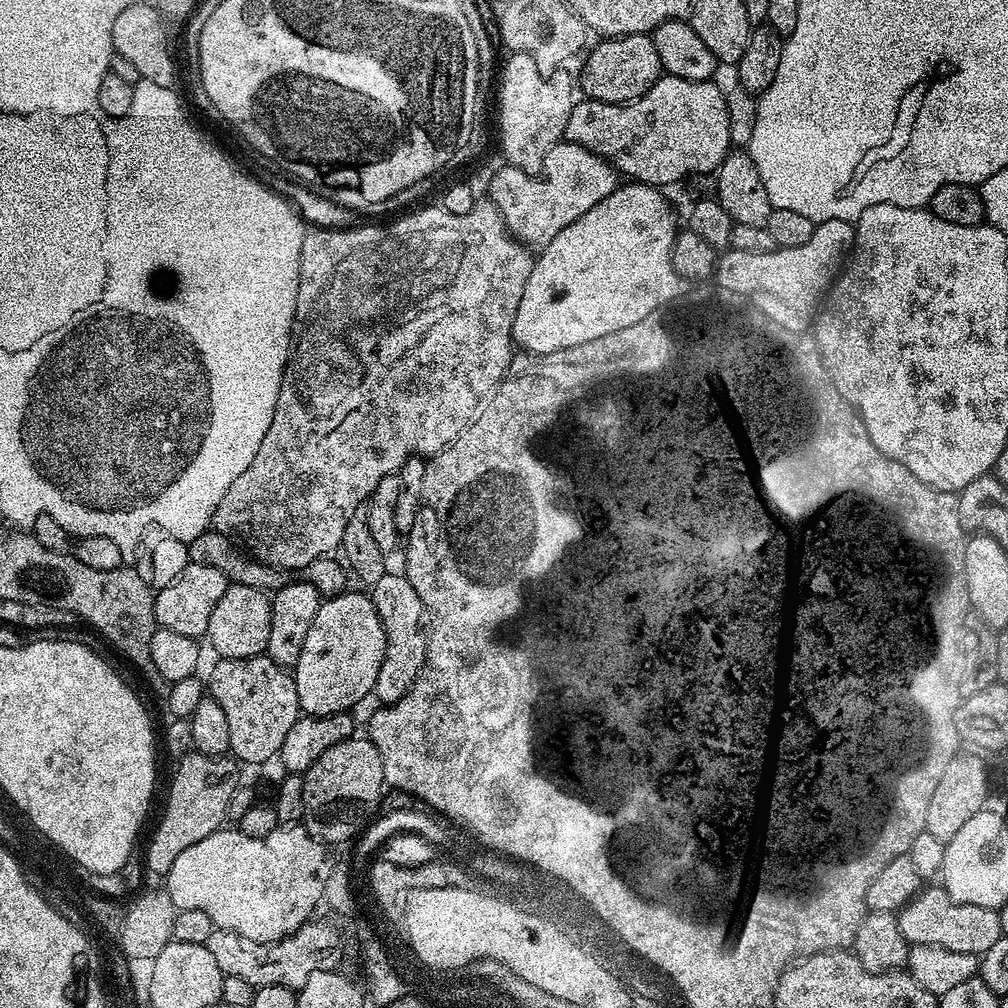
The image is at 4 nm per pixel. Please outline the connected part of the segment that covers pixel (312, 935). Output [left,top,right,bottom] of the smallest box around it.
[207,918,342,990]

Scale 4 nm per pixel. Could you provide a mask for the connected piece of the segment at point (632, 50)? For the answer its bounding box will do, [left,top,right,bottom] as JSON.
[578,35,664,104]

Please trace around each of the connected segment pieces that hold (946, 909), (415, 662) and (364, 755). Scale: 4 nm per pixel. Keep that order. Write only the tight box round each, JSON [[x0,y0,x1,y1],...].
[[898,887,1002,958],[370,571,428,705],[302,738,386,845]]

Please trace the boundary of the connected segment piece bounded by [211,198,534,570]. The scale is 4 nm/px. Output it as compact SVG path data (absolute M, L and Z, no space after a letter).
M488 198L477 199L475 206L470 210L470 214L462 214L461 216L450 214L445 208L433 206L433 208L424 208L421 212L412 212L409 216L404 216L401 220L394 221L393 224L372 224L369 228L355 226L344 229L313 227L311 230L305 231L304 241L302 242L302 254L300 255L300 277L298 278L296 313L292 319L292 343L288 354L288 364L284 368L282 386L278 390L278 402L274 410L274 418L270 422L270 430L266 430L266 438L262 438L262 446L258 446L258 454L254 454L254 462L250 462L250 466L246 466L246 470L242 475L234 478L234 483L231 484L230 490L226 490L226 495L222 497L222 502L218 502L218 506L212 515L211 527L215 531L221 532L223 536L231 536L233 540L243 545L255 559L260 560L263 564L269 564L281 570L289 570L288 568L300 568L300 570L304 570L316 560L335 553L332 551L337 551L340 548L342 534L346 534L346 522L352 517L354 510L365 507L366 501L378 486L378 482L382 482L382 478L399 473L402 465L411 456L431 458L437 452L441 452L450 442L454 442L454 438L458 438L458 434L462 434L462 430L468 428L468 425L479 416L480 409L491 400L492 395L499 388L501 380L503 380L508 372L508 365L512 362L514 355L512 327L514 326L514 318L518 312L518 302L522 302L522 290L526 290L526 282L530 278L533 259L533 253L525 245L521 244L511 232L505 229L504 219L500 211L492 205L491 199Z

